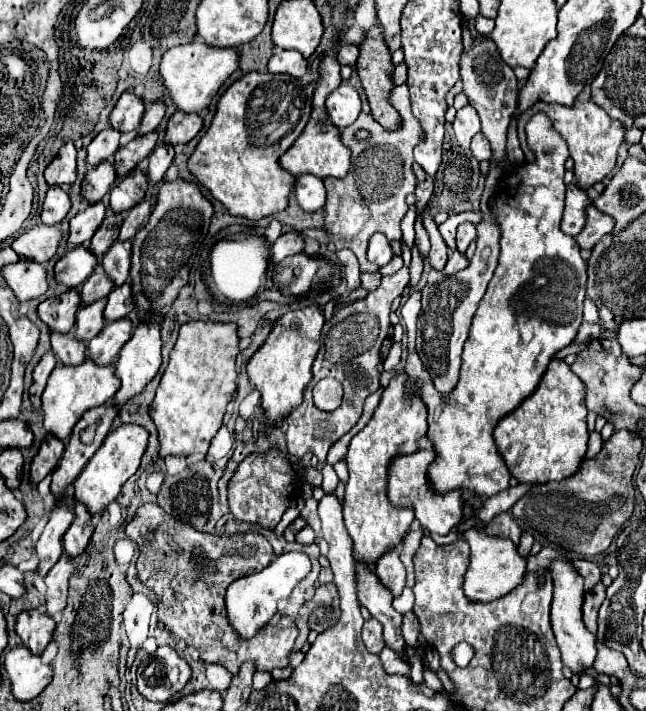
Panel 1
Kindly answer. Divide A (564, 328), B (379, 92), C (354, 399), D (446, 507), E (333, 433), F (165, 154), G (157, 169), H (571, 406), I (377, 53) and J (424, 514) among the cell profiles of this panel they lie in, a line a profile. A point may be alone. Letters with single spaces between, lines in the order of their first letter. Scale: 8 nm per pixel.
A
B I
C E
D J
F G
H

